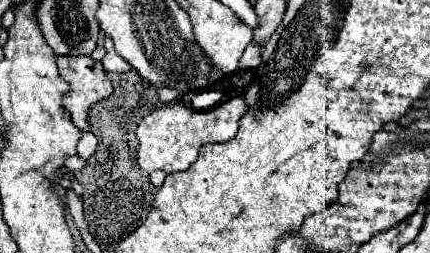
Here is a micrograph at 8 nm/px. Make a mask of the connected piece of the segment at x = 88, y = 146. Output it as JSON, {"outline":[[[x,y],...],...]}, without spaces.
{"outline":[[[82,133],[82,139],[78,143],[78,155],[84,161],[88,161],[92,157],[92,153],[96,151],[96,145],[98,145],[98,139],[92,133]]]}

